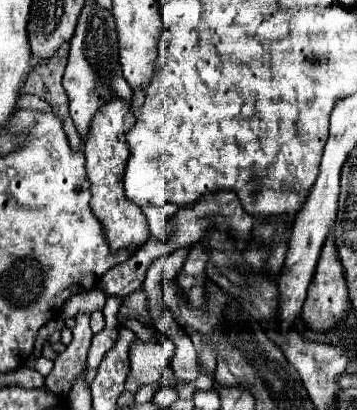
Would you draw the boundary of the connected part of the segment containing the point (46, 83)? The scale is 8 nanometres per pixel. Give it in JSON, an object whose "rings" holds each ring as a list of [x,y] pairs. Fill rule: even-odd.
{"rings":[[[65,42],[59,48],[59,52],[51,58],[51,62],[41,62],[37,66],[37,70],[27,76],[25,86],[21,90],[23,90],[23,94],[37,94],[53,108],[53,114],[63,122],[71,148],[77,152],[77,150],[81,150],[81,136],[69,116],[69,102],[67,102],[67,94],[61,84],[63,72],[67,66],[67,54],[69,54],[69,44]]]}

